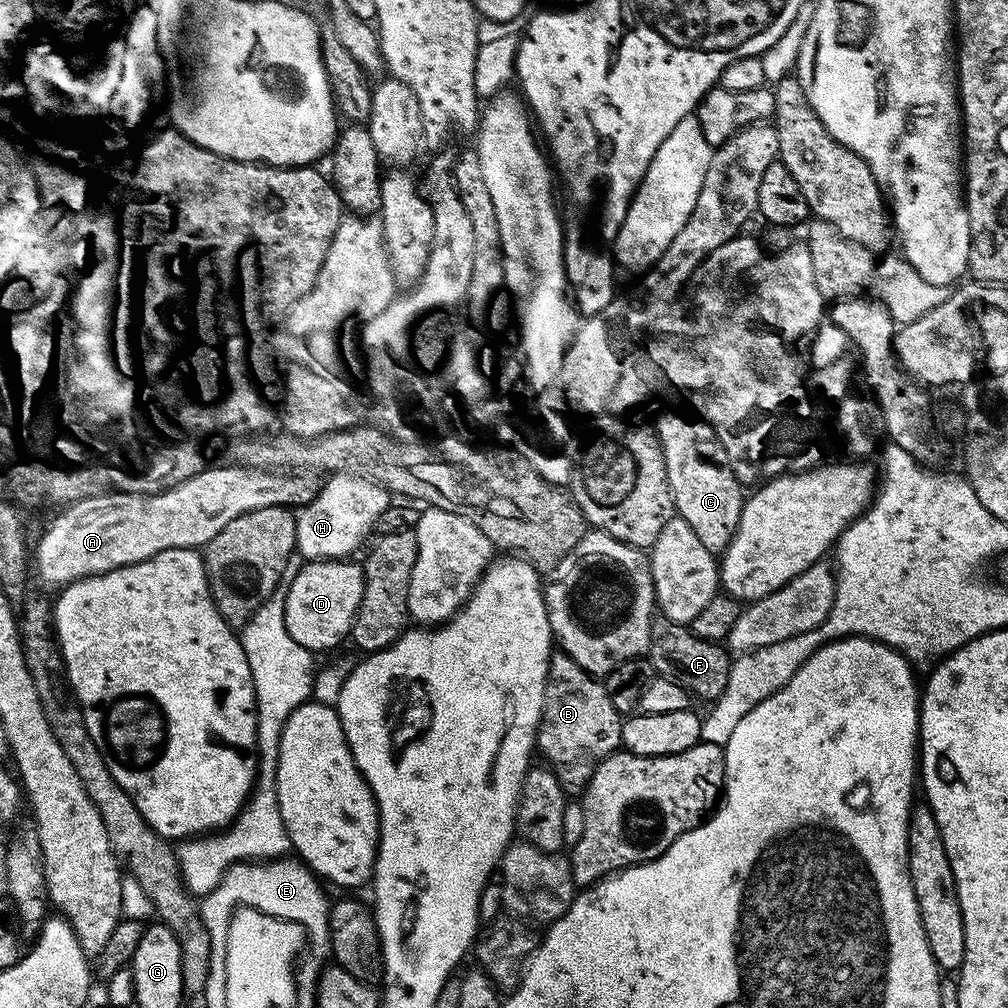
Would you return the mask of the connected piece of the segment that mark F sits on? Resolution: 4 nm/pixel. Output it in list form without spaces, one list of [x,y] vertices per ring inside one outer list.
[[[663,618],[653,619],[646,656],[652,663],[653,673],[680,684],[695,699],[697,696],[700,700],[714,702],[722,690],[726,690],[729,653],[717,641],[703,640],[702,637],[693,635],[688,626]]]

